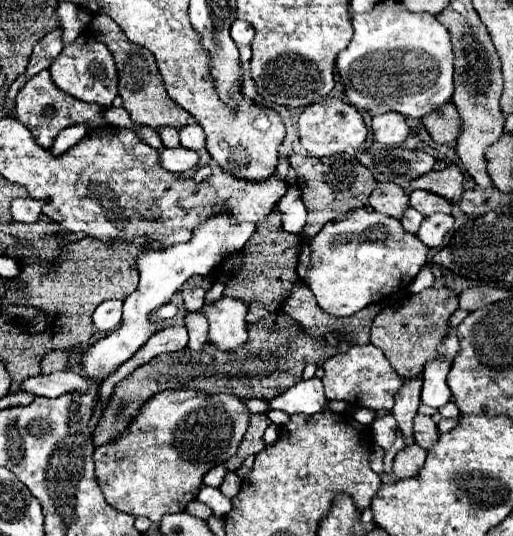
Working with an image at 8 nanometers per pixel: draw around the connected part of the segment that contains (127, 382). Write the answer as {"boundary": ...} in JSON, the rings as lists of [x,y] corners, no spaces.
{"boundary":[[[278,309],[258,323],[248,325],[248,341],[234,351],[220,351],[212,343],[206,343],[196,353],[190,349],[182,349],[176,353],[158,355],[114,387],[116,399],[110,401],[106,417],[102,415],[94,431],[94,447],[106,445],[126,435],[126,429],[130,421],[136,419],[140,407],[166,389],[194,389],[208,395],[232,393],[240,399],[270,401],[290,389],[294,383],[298,383],[302,379],[302,369],[308,363],[322,367],[324,361],[336,353],[338,345],[330,345],[322,337],[314,339],[312,335],[306,335],[306,331],[298,323],[294,323],[294,319],[290,319],[284,309]]]}

